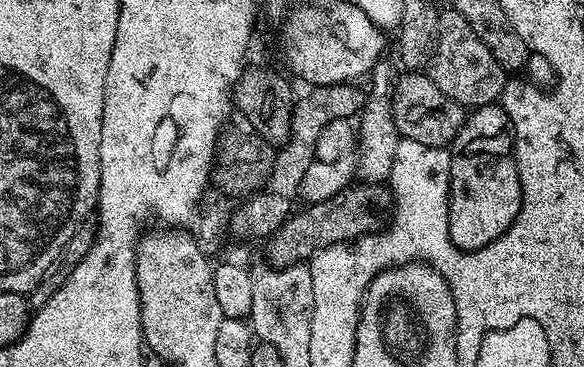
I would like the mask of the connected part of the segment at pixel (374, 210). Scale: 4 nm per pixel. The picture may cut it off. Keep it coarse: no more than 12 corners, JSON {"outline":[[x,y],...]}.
{"outline":[[350,184],[292,211],[266,238],[275,266],[376,231],[386,185]]}

